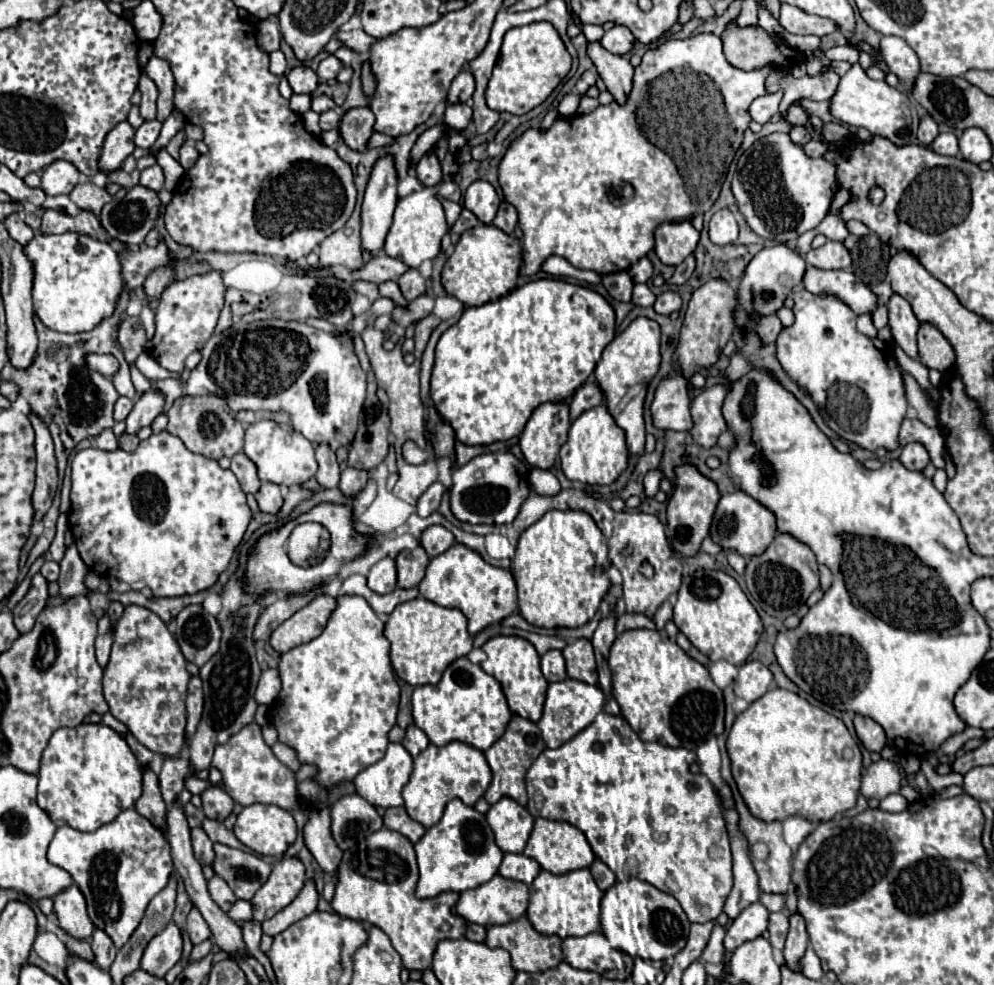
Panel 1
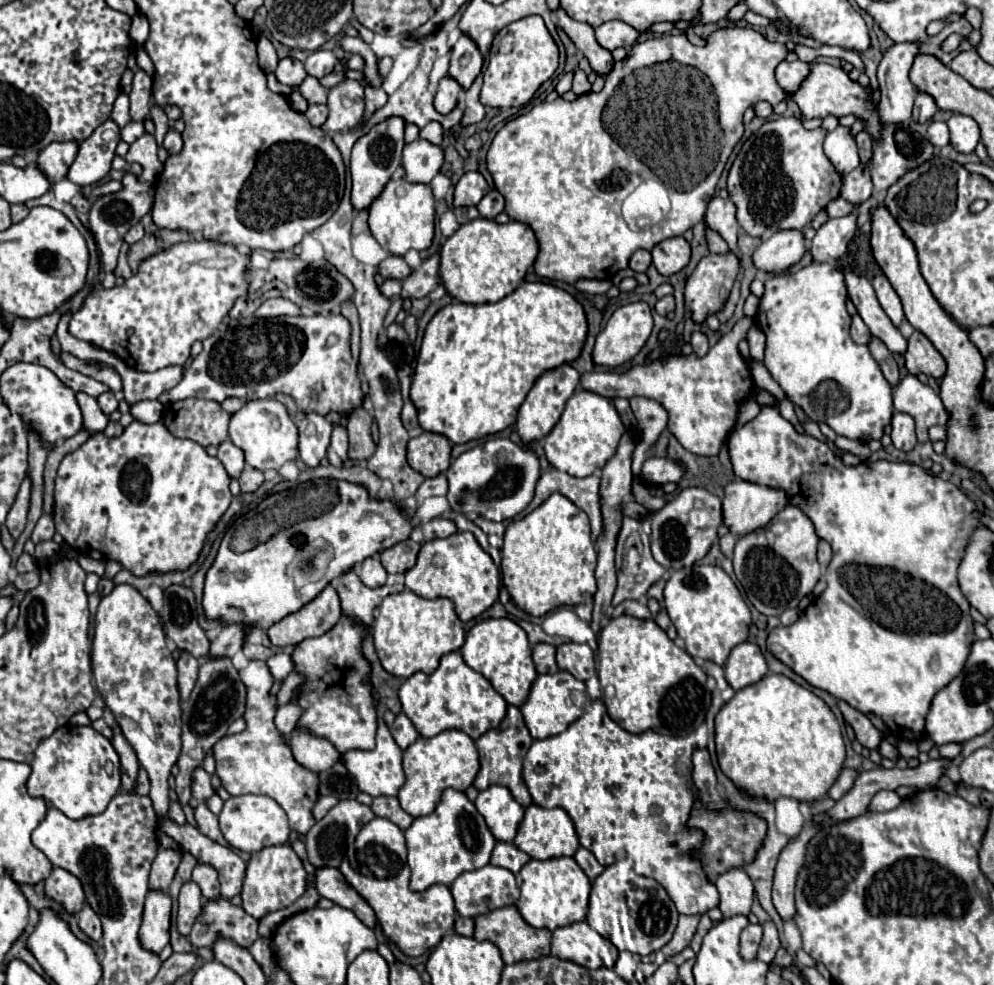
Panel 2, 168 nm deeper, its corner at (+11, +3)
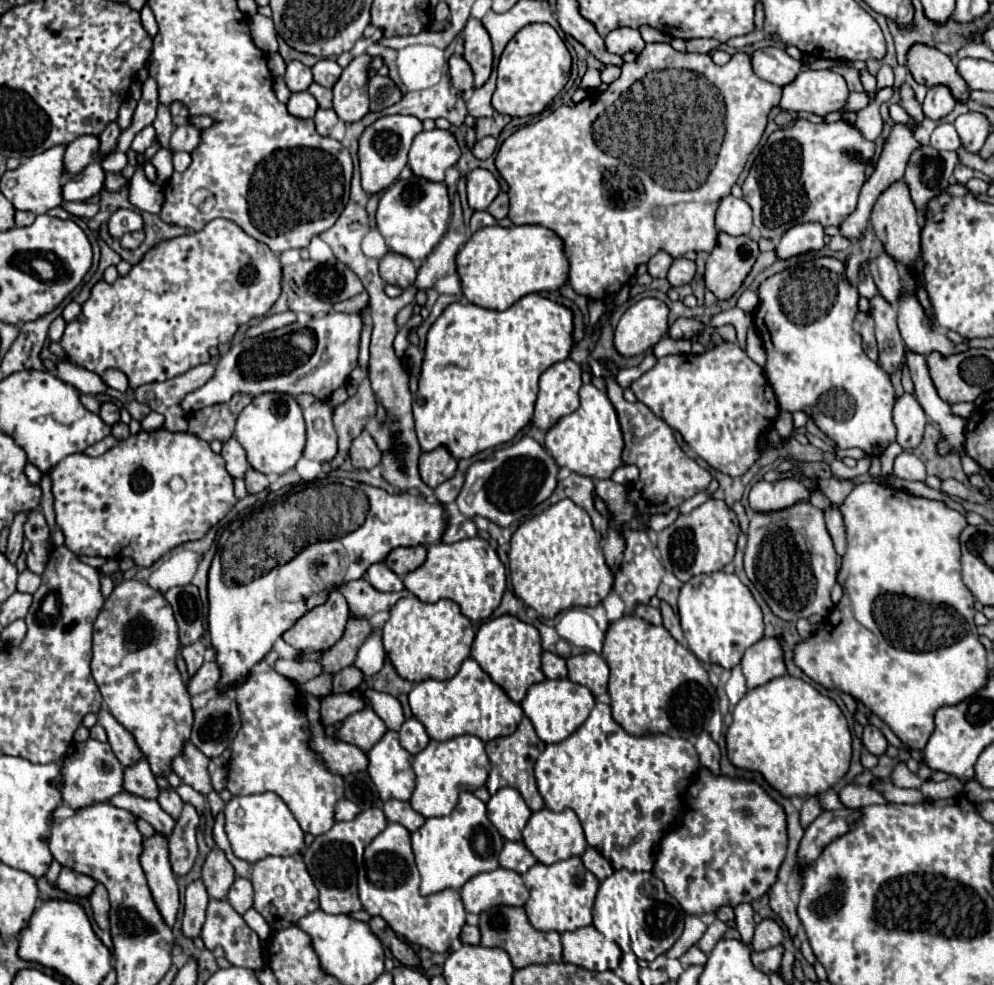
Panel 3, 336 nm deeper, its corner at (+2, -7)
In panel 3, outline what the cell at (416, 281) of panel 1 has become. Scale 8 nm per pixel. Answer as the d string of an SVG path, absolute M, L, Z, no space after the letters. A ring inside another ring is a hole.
M389 251L381 263L379 263L379 273L381 273L381 279L389 285L397 285L401 289L407 289L415 283L415 277L417 277L417 269L415 265L411 263L411 259L399 255L399 253L393 253Z

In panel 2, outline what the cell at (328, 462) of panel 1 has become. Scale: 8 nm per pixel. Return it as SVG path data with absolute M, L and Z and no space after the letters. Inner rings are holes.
M296 413L296 425L300 433L298 455L308 467L318 467L326 457L328 439L332 433L332 425L318 413Z

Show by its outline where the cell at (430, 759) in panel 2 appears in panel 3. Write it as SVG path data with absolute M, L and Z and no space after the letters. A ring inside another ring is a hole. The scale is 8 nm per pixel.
M459 735L443 743L429 741L429 745L421 753L417 753L413 761L417 785L409 803L425 819L449 815L457 805L461 791L473 793L475 789L485 785L489 769L491 769L491 763L487 759L485 745L475 735Z

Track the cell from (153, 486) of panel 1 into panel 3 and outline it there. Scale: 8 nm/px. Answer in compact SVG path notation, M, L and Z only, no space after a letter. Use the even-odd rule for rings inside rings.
M139 431L139 435L131 435L125 441L119 441L119 445L115 445L113 449L109 449L107 453L99 455L99 457L87 457L83 453L73 453L67 455L65 459L61 459L57 463L57 467L51 471L51 479L53 479L53 497L55 497L55 513L57 513L57 527L63 531L65 535L65 545L69 551L77 553L77 555L97 555L97 557L107 557L107 559L123 559L123 557L131 557L135 561L137 567L151 567L159 557L163 557L169 549L183 545L187 541L199 541L203 539L211 527L215 527L215 523L219 523L237 503L237 497L233 495L233 477L227 473L225 469L225 461L221 455L215 455L209 447L207 441L201 441L195 435L189 433L169 433L165 431L163 435L147 433L147 431Z

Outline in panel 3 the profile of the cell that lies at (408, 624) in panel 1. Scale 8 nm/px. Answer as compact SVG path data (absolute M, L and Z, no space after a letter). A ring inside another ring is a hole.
M407 595L397 601L383 631L383 647L393 667L397 669L397 675L405 677L405 681L411 683L421 683L425 679L451 679L459 671L465 657L469 657L473 639L473 625L461 613L457 603L449 599L441 599L437 603L423 603L415 595Z

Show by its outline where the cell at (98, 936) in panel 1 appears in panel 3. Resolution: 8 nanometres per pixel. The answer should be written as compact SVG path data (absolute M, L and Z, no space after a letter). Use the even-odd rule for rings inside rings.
M97 885L89 899L91 899L91 909L93 909L95 923L99 925L99 929L109 931L109 899L107 899L107 889L103 885Z

